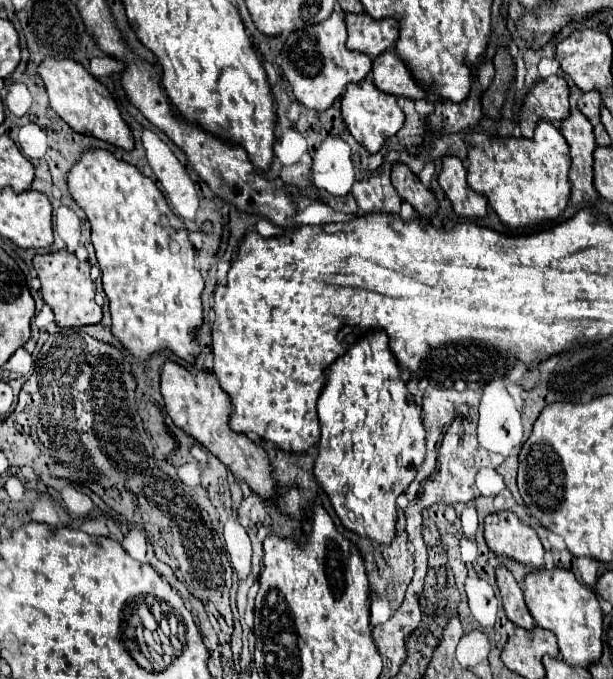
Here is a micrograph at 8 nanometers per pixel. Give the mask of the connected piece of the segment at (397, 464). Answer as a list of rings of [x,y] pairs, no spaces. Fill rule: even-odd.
[[[371,331],[359,337],[343,357],[339,357],[325,377],[325,387],[317,403],[321,423],[319,457],[313,465],[313,475],[329,497],[333,511],[341,519],[341,525],[359,537],[367,537],[377,543],[393,543],[397,509],[395,499],[405,493],[409,483],[415,479],[417,467],[425,457],[425,429],[421,423],[421,407],[415,405],[407,385],[401,377],[401,369],[387,345],[383,331]]]

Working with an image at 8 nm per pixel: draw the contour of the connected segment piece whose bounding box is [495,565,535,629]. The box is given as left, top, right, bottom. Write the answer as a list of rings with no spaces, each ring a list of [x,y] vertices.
[[[503,565],[497,567],[495,575],[497,575],[497,587],[499,587],[499,593],[501,593],[501,599],[503,599],[507,619],[517,627],[533,629],[535,621],[533,621],[533,617],[531,617],[531,613],[529,613],[529,609],[525,605],[523,591],[517,585],[517,581],[513,579],[513,575]]]

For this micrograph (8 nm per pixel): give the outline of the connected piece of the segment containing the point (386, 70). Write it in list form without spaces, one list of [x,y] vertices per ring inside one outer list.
[[[385,51],[373,61],[373,83],[395,97],[403,95],[409,99],[423,99],[429,97],[429,93],[417,83],[409,67],[403,63],[403,59],[395,51]]]

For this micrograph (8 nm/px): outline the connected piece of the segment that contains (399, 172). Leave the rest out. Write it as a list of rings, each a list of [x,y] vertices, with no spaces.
[[[395,163],[391,171],[391,179],[393,179],[393,187],[397,189],[399,197],[409,201],[419,215],[429,219],[431,213],[437,209],[437,199],[419,181],[419,177],[405,163]]]

